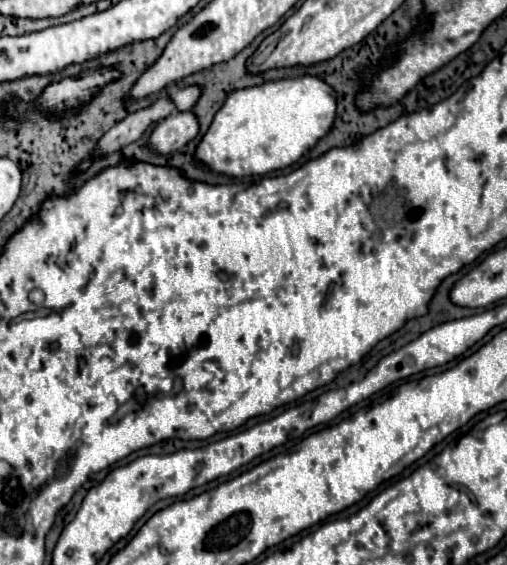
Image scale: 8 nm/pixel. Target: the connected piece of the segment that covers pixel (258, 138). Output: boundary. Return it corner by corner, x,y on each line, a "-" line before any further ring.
315,76
275,80
235,90
215,114
193,158
211,172
231,178
259,176
287,168
313,148
333,126
335,98
331,92
331,86

